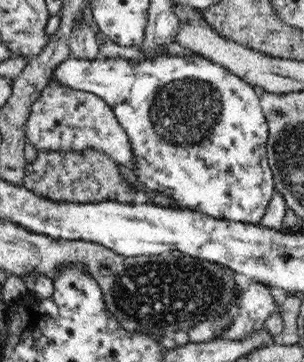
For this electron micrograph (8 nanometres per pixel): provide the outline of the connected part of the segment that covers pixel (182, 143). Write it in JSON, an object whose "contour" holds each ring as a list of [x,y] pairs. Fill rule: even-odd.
{"contour":[[[195,53],[139,61],[68,58],[53,70],[51,78],[65,87],[98,95],[114,110],[131,140],[133,158],[137,162],[133,171],[140,182],[130,184],[136,193],[160,192],[180,202],[179,209],[189,208],[214,218],[241,223],[257,224],[265,213],[276,193],[266,154],[268,123],[253,86],[226,67]]]}

